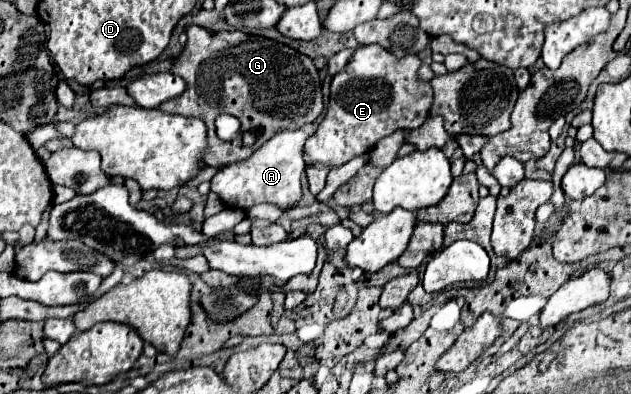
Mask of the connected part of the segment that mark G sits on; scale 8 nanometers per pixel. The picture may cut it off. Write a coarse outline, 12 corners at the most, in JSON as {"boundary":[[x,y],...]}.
{"boundary":[[201,26],[159,110],[207,124],[203,162],[255,148],[217,138],[223,112],[257,148],[323,110],[313,60],[275,40]]}

